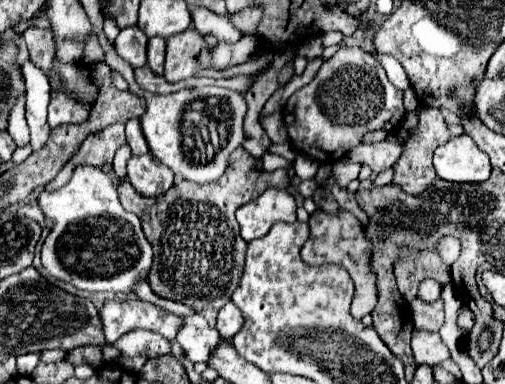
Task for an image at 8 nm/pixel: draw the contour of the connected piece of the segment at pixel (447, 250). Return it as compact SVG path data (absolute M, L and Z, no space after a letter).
M445 236L445 238L441 238L441 240L437 242L437 248L435 248L435 250L437 250L441 262L447 264L447 266L451 266L451 264L457 260L457 256L459 256L459 248L461 248L461 244L459 244L457 238Z

